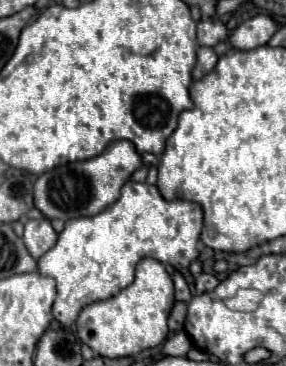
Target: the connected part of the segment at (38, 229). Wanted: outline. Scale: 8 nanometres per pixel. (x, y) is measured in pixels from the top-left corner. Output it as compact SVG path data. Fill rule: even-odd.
M40 218L40 220L28 220L26 230L24 230L24 244L28 252L38 260L42 254L46 254L54 244L56 244L58 234L54 232L50 220Z

